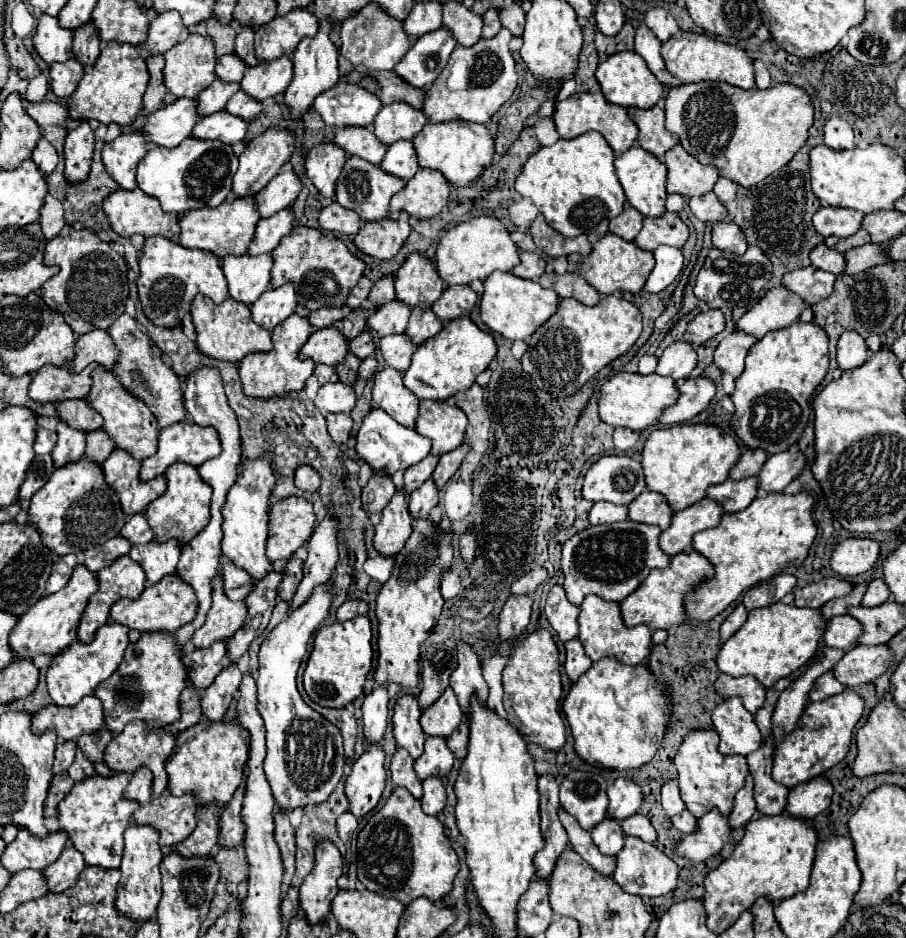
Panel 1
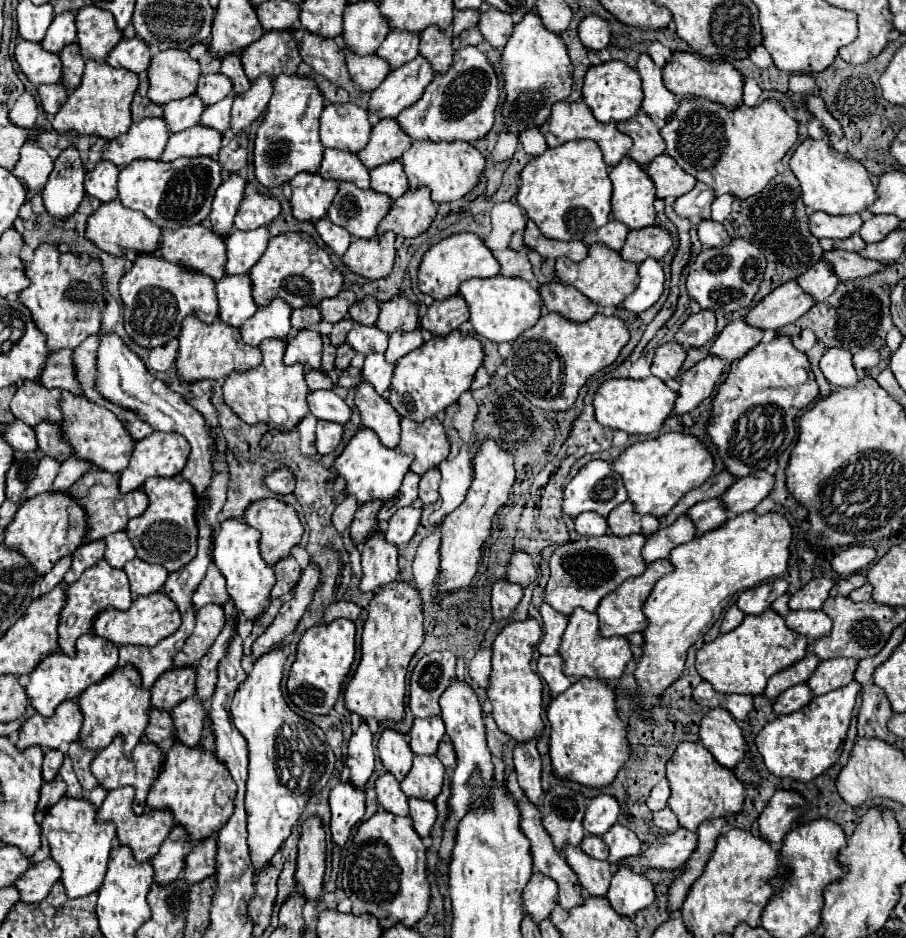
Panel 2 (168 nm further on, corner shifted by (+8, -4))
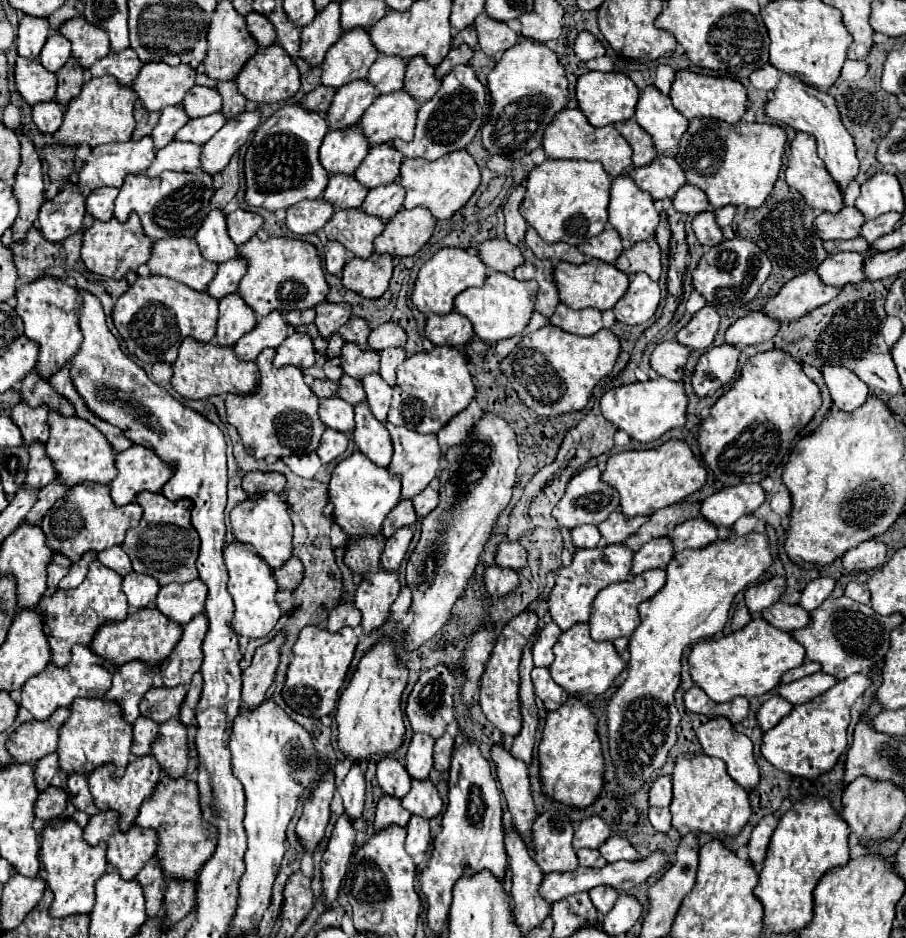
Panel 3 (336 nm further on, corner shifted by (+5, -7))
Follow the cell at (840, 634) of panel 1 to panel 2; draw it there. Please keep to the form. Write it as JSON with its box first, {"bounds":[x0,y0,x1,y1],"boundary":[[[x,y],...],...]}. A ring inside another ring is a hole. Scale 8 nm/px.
{"bounds":[783,610,831,640],"boundary":[[[789,610],[783,618],[791,630],[811,640],[815,640],[817,636],[827,636],[831,628],[829,618],[821,610]]]}

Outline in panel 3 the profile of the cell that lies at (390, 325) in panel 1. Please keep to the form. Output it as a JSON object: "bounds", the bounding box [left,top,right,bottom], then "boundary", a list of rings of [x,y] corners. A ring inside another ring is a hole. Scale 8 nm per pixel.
{"bounds":[340,343,380,379],"boundary":[[[346,343],[342,347],[340,359],[342,359],[344,373],[348,373],[350,377],[356,377],[356,379],[362,379],[368,373],[378,373],[378,367],[380,367],[378,351],[372,351],[372,349],[362,351],[354,343]]]}

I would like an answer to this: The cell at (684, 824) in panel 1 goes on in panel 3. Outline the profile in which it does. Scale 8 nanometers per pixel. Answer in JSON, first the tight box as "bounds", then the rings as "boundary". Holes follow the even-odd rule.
{"bounds":[650,807,672,833],"boundary":[[[650,807],[650,823],[656,831],[662,831],[662,833],[668,833],[672,829],[672,815],[670,815],[670,809],[664,807]]]}

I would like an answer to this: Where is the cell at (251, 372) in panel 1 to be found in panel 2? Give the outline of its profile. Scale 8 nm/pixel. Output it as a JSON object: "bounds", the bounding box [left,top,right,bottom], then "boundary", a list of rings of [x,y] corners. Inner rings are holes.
{"bounds":[223,340,309,432],"boundary":[[[263,340],[259,344],[263,354],[261,366],[249,372],[233,372],[227,376],[223,386],[223,400],[225,404],[245,422],[245,424],[259,424],[265,422],[275,430],[291,432],[309,412],[307,408],[307,384],[303,366],[285,366],[283,352],[285,340]],[[285,416],[285,418],[283,418]]]}

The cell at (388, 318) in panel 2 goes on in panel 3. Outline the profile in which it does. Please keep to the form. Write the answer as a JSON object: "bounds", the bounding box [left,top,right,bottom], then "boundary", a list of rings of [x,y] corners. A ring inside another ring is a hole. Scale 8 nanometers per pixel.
{"bounds":[368,321,406,351],"boundary":[[[386,321],[378,325],[368,339],[368,345],[376,351],[382,351],[384,347],[404,347],[406,345],[406,331],[396,321]]]}

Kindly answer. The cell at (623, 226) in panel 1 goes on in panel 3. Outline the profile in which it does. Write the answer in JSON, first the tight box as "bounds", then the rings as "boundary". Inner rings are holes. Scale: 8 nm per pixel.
{"bounds":[578,227,624,263],"boundary":[[[606,227],[598,237],[588,239],[586,243],[578,245],[578,249],[586,255],[586,257],[596,257],[602,259],[606,263],[616,263],[616,259],[620,257],[620,253],[624,251],[624,245],[620,241],[620,235],[614,227]]]}

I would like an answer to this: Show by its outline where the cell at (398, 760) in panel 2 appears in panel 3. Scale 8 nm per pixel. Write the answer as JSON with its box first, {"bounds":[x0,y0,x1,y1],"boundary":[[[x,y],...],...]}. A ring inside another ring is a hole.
{"bounds":[376,759,410,797],"boundary":[[[382,759],[378,761],[378,771],[376,771],[376,779],[382,787],[384,793],[394,795],[394,797],[404,797],[410,791],[410,775],[404,767],[404,763],[400,763],[398,759]]]}

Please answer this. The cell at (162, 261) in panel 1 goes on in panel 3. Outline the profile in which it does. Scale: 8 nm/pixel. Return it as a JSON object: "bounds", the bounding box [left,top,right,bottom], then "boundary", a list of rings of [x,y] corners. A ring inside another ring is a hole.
{"bounds":[112,275,218,365],"boundary":[[[160,275],[138,277],[136,283],[116,301],[112,313],[114,325],[124,339],[128,353],[150,365],[156,361],[174,363],[178,347],[186,337],[194,337],[202,343],[210,341],[216,335],[216,315],[218,299]]]}

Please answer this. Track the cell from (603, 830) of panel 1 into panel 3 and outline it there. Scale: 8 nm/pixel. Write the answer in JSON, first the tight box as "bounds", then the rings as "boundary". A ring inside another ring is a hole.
{"bounds":[578,849,606,867],"boundary":[[[578,849],[578,861],[584,867],[604,867],[606,859],[600,855],[600,851],[592,849]]]}

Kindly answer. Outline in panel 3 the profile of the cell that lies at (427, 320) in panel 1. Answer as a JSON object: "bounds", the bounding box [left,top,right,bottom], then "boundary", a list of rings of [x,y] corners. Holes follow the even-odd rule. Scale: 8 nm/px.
{"bounds":[380,347,406,385],"boundary":[[[390,347],[380,351],[380,375],[386,379],[388,385],[396,383],[396,367],[406,359],[404,347]]]}

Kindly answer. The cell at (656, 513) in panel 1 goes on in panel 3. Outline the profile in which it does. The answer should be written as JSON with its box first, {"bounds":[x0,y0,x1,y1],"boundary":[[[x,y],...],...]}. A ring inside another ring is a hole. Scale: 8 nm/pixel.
{"bounds":[598,511,648,543],"boundary":[[[614,511],[598,529],[608,543],[624,543],[624,539],[634,535],[646,521],[648,517],[626,517],[622,511]]]}

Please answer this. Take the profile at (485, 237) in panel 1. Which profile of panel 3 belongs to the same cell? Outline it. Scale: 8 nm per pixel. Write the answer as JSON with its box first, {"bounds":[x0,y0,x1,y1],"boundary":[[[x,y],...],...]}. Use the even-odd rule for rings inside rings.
{"bounds":[412,247,488,315],"boundary":[[[444,247],[438,253],[434,253],[418,273],[418,279],[414,283],[412,301],[422,313],[436,313],[444,315],[454,309],[454,297],[462,293],[468,287],[482,287],[486,283],[488,269],[484,267],[484,261],[474,251],[460,249],[460,247]]]}

